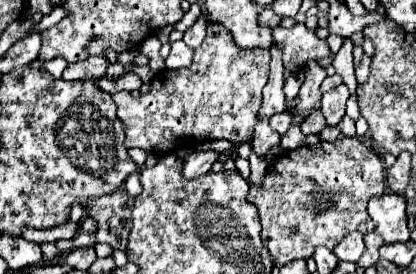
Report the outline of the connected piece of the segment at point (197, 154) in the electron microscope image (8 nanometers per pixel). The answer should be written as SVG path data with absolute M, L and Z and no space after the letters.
M193 151L183 159L183 177L185 179L197 179L201 173L207 173L211 165L219 159L217 151Z

